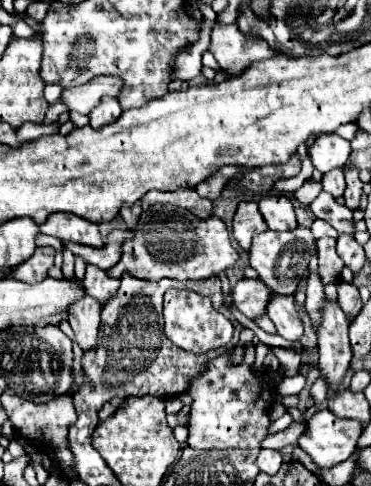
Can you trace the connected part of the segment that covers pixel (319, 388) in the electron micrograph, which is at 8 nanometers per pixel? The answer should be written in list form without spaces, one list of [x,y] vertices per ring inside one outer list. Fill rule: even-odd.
[[[317,378],[317,382],[311,386],[311,398],[315,404],[321,404],[323,400],[327,400],[329,396],[329,390],[325,386],[325,380],[323,378]]]

